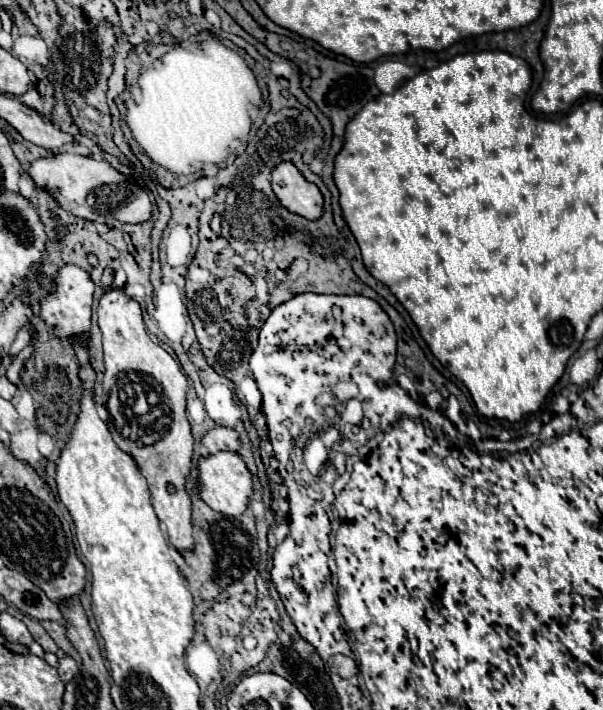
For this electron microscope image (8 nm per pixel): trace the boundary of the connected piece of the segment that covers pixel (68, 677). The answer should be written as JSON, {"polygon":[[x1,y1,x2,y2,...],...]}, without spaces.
{"polygon":[[65,656,65,658,59,660,59,676,61,676,61,680,65,684,73,680,73,676,77,674,77,670,79,670,79,664,71,656]]}

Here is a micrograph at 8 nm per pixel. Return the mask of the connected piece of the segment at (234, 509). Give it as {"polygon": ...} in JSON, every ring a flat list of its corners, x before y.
{"polygon":[[221,452,199,462,199,492,201,498,215,510,227,516,241,516,247,510,247,502,253,494,253,476,247,470,247,464,237,452]]}

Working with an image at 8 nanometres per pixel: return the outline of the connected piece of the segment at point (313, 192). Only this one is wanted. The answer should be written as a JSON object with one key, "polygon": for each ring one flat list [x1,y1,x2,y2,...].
{"polygon":[[281,162,271,174,271,186,279,202,293,214,307,220,319,220,323,216,321,190,303,178,303,174,291,164]]}

